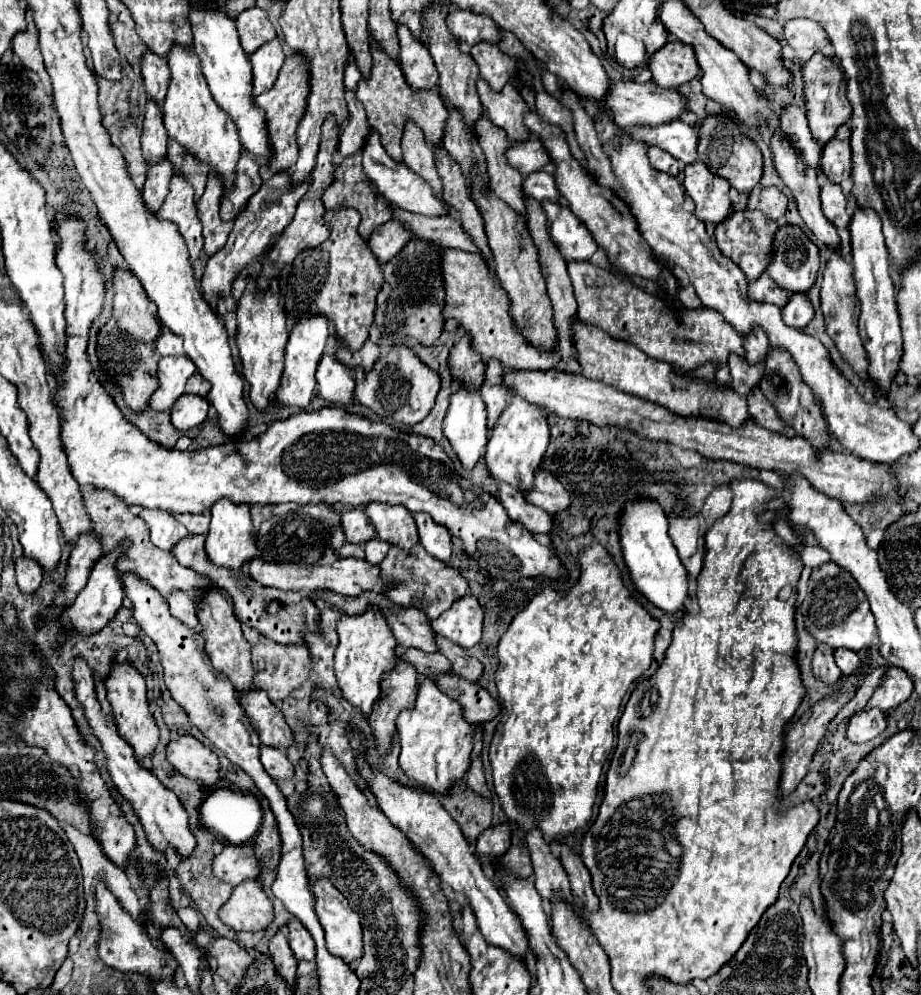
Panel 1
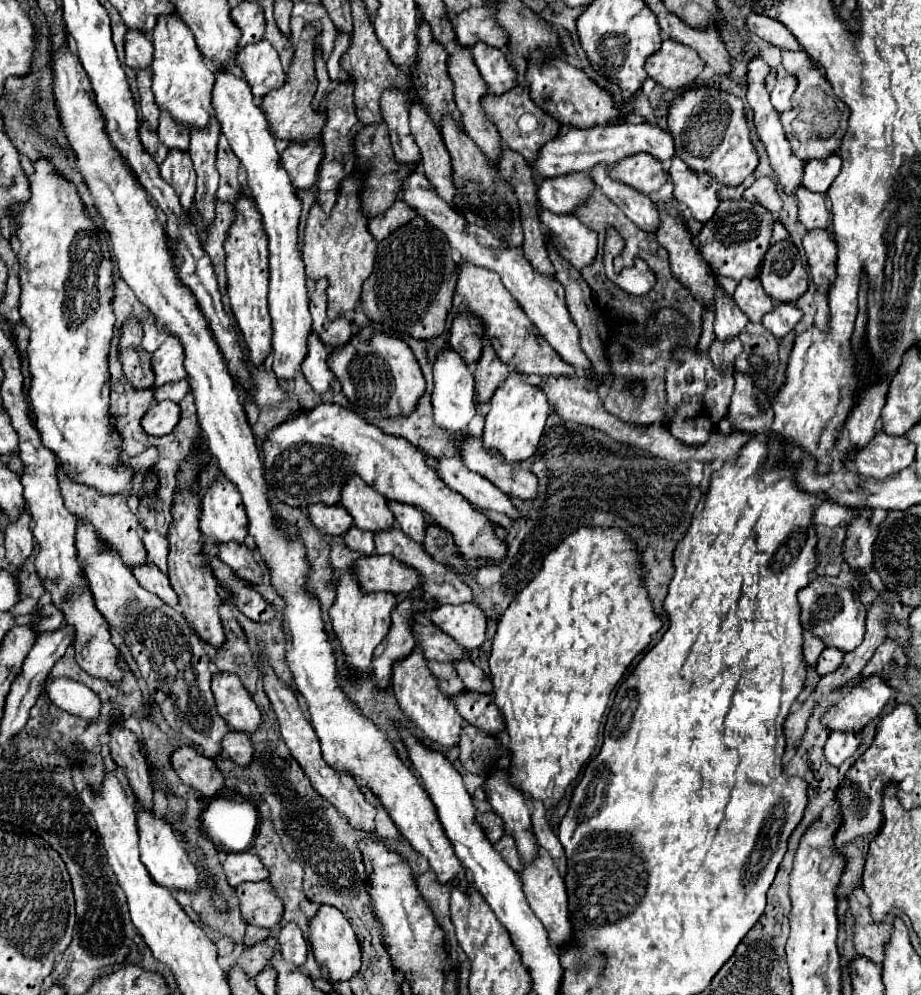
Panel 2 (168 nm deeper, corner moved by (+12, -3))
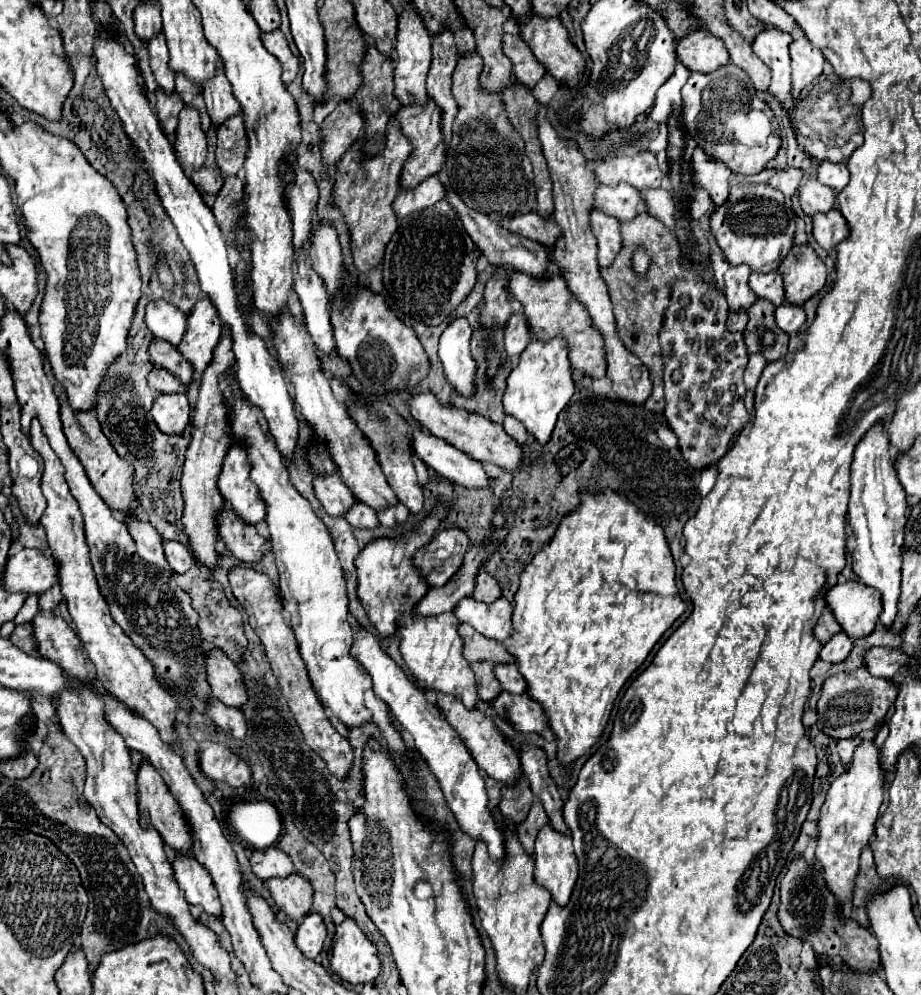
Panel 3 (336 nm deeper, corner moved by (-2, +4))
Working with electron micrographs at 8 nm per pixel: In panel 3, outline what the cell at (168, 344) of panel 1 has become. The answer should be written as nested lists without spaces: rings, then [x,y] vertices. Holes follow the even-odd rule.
[[[158,299],[146,307],[146,325],[154,337],[166,339],[172,345],[178,345],[186,331],[186,313],[176,305]]]

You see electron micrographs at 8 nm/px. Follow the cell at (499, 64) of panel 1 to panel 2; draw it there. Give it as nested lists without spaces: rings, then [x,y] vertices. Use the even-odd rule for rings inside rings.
[[[478,42],[472,46],[472,56],[490,88],[490,94],[506,94],[506,90],[512,90],[518,84],[516,72],[508,64],[508,60],[504,58],[506,54],[500,48]]]

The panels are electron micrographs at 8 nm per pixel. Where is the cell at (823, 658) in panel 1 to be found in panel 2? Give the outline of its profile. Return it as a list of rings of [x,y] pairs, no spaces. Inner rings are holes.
[[[804,634],[804,644],[802,644],[802,650],[804,650],[804,660],[810,664],[810,666],[816,666],[816,660],[820,656],[820,652],[826,648],[826,644],[820,640],[820,638],[814,638],[814,634]]]

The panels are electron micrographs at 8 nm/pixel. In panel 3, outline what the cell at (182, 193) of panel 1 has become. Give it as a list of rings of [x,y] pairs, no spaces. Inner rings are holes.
[[[190,107],[180,113],[180,123],[176,131],[174,151],[180,165],[192,165],[192,171],[200,171],[208,157],[206,135],[200,129],[200,117]]]

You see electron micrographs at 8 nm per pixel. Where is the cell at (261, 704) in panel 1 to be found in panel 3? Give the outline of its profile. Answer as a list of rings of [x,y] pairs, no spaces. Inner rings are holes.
[[[220,649],[208,651],[208,683],[216,699],[228,707],[242,709],[248,703],[244,675]]]

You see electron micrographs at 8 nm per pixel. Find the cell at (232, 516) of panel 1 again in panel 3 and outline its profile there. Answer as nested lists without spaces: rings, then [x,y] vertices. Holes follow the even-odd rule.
[[[232,445],[226,459],[222,473],[218,477],[218,489],[222,499],[228,503],[228,507],[248,525],[256,525],[264,519],[266,507],[260,499],[258,487],[248,477],[250,467],[248,459],[244,459],[242,447]]]

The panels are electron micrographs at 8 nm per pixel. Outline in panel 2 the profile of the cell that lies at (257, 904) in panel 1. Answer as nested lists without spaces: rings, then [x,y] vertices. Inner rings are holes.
[[[268,880],[262,882],[242,882],[236,888],[240,898],[242,918],[260,928],[276,928],[282,920],[282,900],[274,894],[274,886]]]

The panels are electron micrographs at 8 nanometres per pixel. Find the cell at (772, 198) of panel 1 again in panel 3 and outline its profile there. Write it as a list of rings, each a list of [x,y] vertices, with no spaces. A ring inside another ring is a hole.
[[[786,167],[782,171],[778,171],[770,181],[768,185],[774,187],[774,189],[780,189],[784,193],[784,197],[792,197],[800,185],[800,179],[802,179],[802,169],[794,169],[794,167]]]

